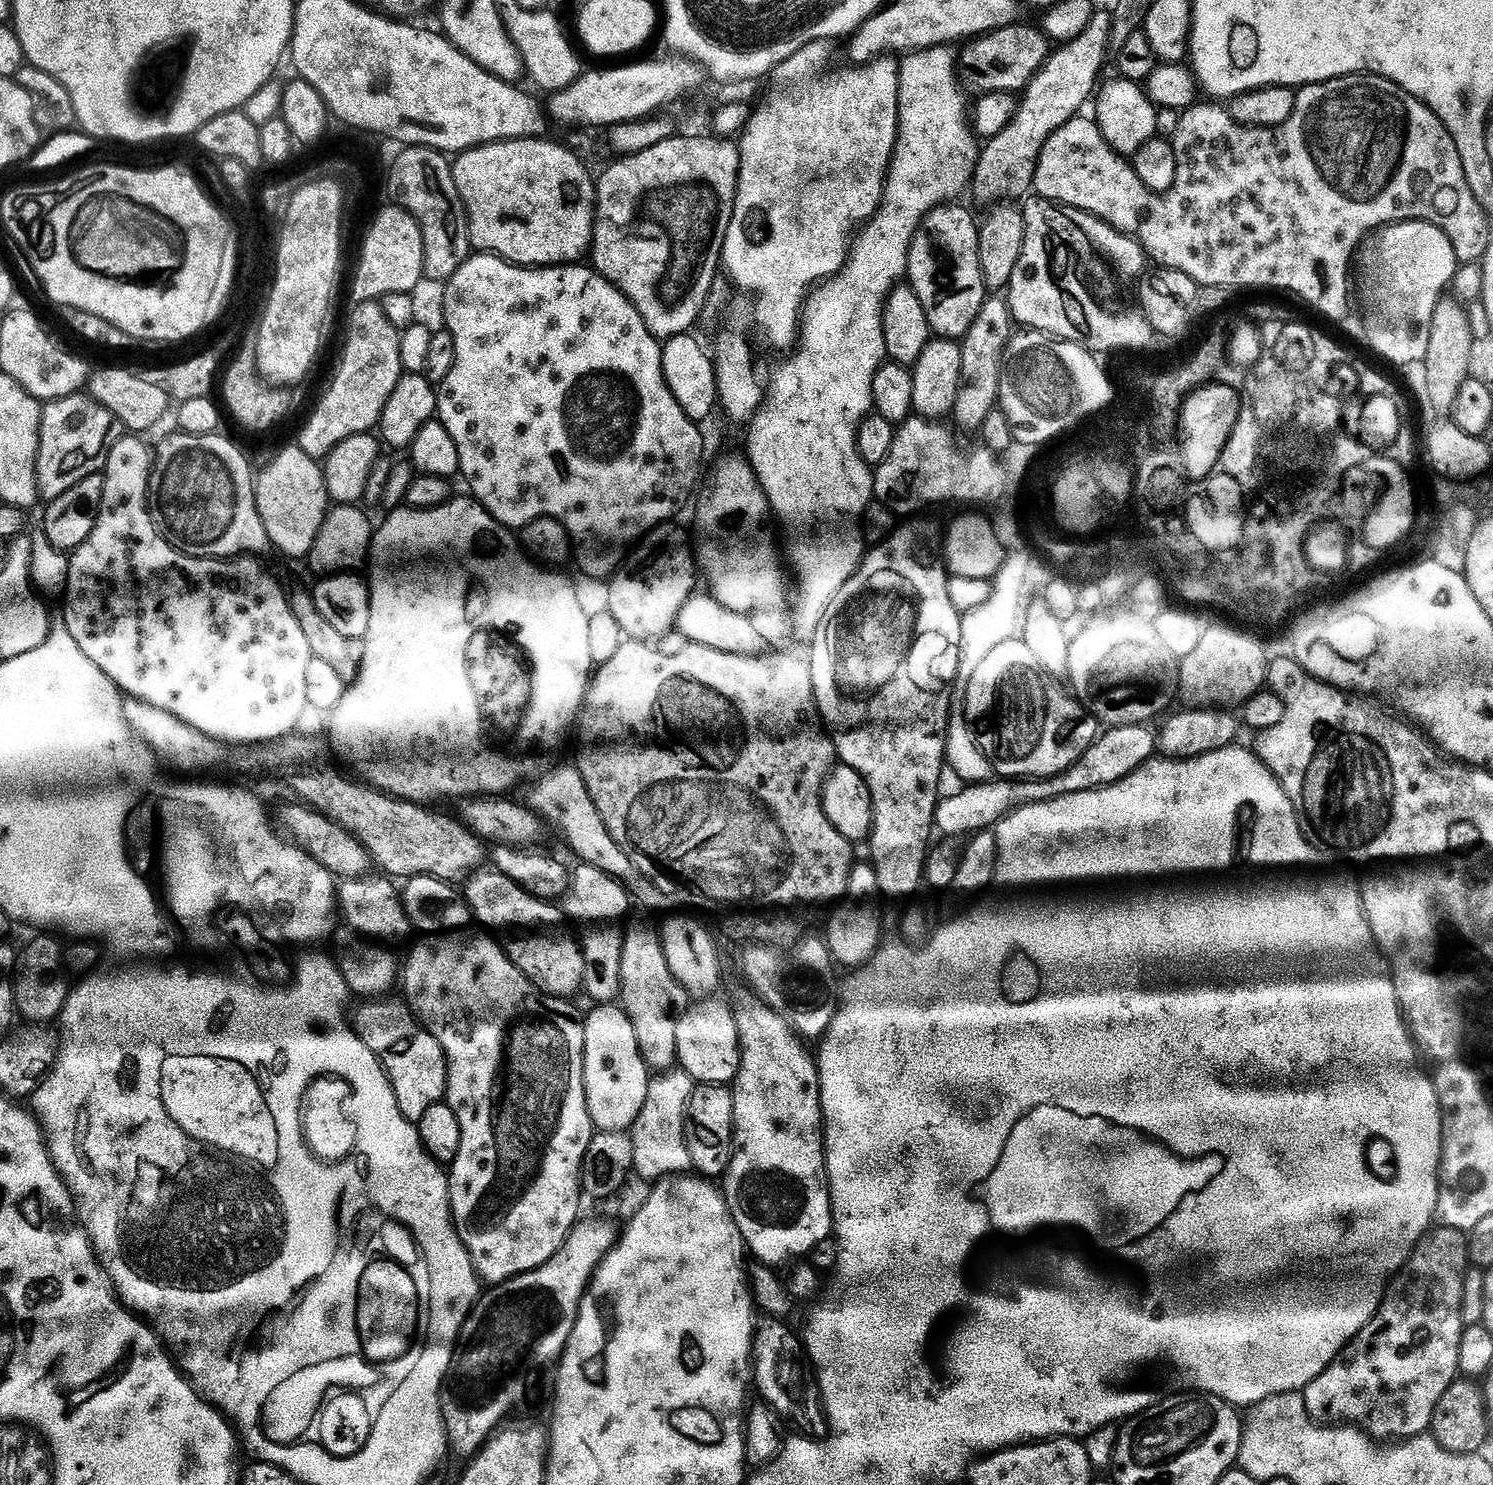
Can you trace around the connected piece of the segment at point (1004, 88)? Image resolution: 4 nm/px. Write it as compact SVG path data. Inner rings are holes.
M1017 22L997 28L995 32L987 33L973 39L972 44L964 53L959 53L958 68L963 79L981 88L981 93L1010 92L1019 93L1027 88L1047 62L1050 55L1050 41L1039 27L1031 28L1028 24Z

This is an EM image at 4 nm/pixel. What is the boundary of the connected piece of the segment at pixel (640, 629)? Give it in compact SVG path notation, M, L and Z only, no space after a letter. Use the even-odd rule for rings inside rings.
M668 522L653 528L635 549L637 552L632 557L629 555L611 577L606 610L614 614L614 622L618 622L628 640L656 642L659 636L671 633L682 606L697 591L698 560L694 548L692 552L687 534L674 525Z

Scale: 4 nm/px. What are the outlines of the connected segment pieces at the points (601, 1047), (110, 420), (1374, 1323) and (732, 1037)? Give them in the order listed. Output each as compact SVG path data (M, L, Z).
M615 1003L602 1004L593 1007L593 1012L586 1016L584 1020L584 1090L586 1096L586 1106L588 1107L588 1113L592 1119L593 1125L601 1132L615 1132L615 1133L627 1133L632 1128L636 1119L639 1116L639 1112L643 1108L643 1104L647 1100L647 1090L650 1081L650 1070L644 1063L644 1057L640 1055L640 1047L638 1046L636 1035L634 1034L634 1026L630 1022L628 1013L624 1011L623 1007L617 1006Z
M88 394L50 400L40 413L40 449L36 455L36 482L45 501L57 500L74 482L97 475L108 463L112 445L125 435L121 420Z
M1440 1226L1435 1230L1429 1231L1421 1239L1420 1243L1412 1249L1408 1257L1408 1263L1395 1273L1394 1279L1389 1283L1384 1293L1384 1299L1380 1302L1380 1308L1373 1314L1370 1323L1354 1339L1349 1340L1347 1346L1341 1350L1339 1356L1332 1361L1332 1365L1329 1368L1322 1370L1322 1374L1318 1374L1318 1378L1314 1378L1314 1382L1310 1382L1302 1389L1304 1405L1308 1411L1308 1415L1313 1420L1324 1426L1340 1426L1343 1424L1359 1426L1374 1438L1388 1438L1384 1436L1411 1438L1413 1436L1425 1435L1431 1429L1434 1410L1438 1406L1442 1394L1446 1394L1446 1390L1458 1379L1458 1373L1460 1372L1460 1367L1458 1366L1458 1346L1462 1342L1462 1334L1465 1329L1465 1324L1462 1320L1463 1302L1466 1299L1466 1293L1464 1293L1464 1275L1467 1274L1468 1268L1470 1269L1468 1241L1469 1237L1457 1228Z
M717 998L693 1003L676 1023L676 1058L679 1067L702 1084L731 1085L740 1069L740 1039L732 1008Z

